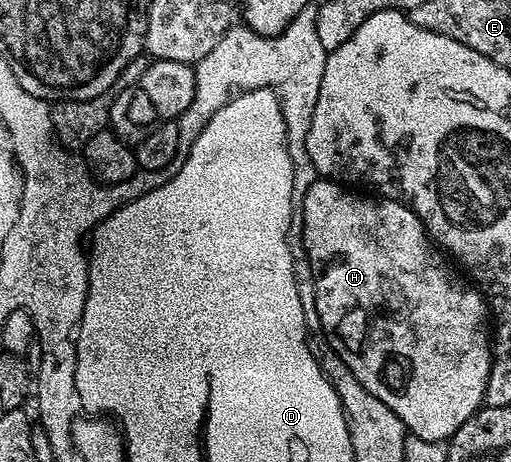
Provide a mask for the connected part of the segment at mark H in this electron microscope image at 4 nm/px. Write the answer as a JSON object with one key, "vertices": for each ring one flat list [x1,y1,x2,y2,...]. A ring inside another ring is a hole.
{"vertices":[[319,177,313,185,309,185,303,198,303,254,307,256,315,274,317,317,321,321,328,343,339,354,341,361,349,365,353,377,357,377,357,381,365,385,367,394,381,397,381,401,389,405,389,409,393,409,397,417,401,417,404,427,412,436,424,439,426,442,447,441,485,403,487,378,491,372,493,358,493,335,489,330,488,300,474,286,466,282,459,283,458,277,455,276,456,268,452,266,448,256,442,250,433,246,427,228,406,203,390,197,366,199,363,195,354,195,353,192,346,191,343,185,342,182]]}

